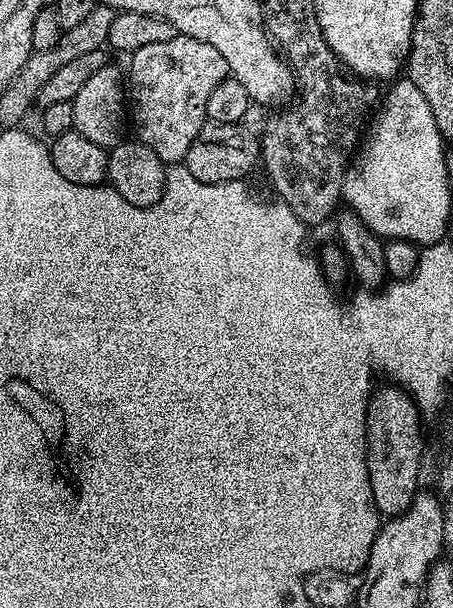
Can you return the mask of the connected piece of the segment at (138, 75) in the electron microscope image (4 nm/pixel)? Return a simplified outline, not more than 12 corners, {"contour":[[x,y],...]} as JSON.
{"contour":[[176,35],[129,58],[137,140],[182,163],[228,75]]}

